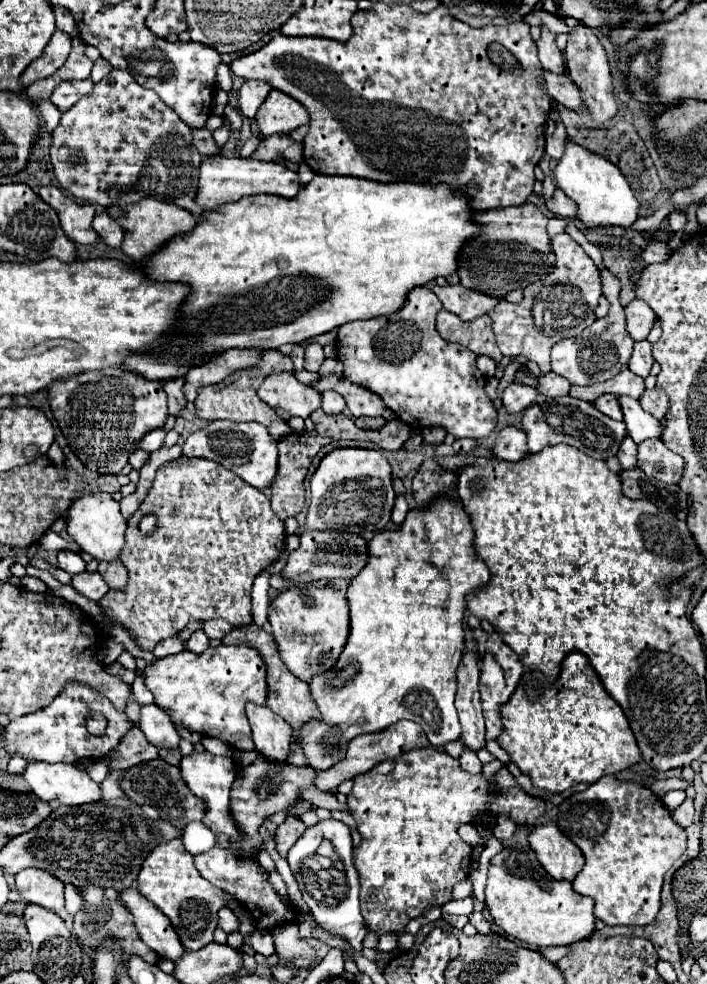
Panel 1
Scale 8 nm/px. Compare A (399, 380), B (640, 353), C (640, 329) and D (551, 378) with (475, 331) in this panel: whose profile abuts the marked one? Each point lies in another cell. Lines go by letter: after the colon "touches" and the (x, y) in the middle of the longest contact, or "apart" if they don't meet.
A: touches (450, 341)
B: apart
C: apart
D: apart

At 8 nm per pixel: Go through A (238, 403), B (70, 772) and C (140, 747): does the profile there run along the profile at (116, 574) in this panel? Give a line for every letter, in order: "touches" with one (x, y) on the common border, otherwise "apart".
A: apart
B: apart
C: apart

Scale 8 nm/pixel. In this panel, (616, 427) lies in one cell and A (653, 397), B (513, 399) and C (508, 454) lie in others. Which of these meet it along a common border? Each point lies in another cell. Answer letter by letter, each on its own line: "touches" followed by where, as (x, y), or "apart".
A: apart
B: touches (529, 406)
C: touches (526, 438)

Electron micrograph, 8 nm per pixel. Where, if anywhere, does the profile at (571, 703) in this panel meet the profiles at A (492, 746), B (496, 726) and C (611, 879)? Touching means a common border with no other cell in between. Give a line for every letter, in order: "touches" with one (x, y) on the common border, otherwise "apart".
A: touches (504, 750)
B: touches (506, 703)
C: touches (600, 778)

